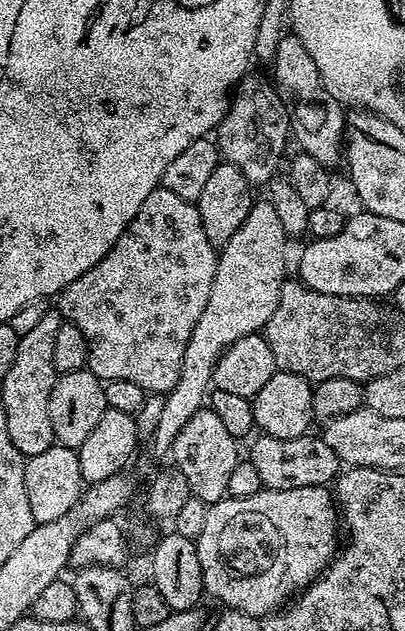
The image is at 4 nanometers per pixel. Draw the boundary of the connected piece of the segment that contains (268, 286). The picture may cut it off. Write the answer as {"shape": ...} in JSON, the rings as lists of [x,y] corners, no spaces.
{"shape":[[[258,200],[251,207],[247,219],[243,219],[243,227],[231,235],[225,245],[220,246],[217,254],[217,270],[215,283],[211,283],[211,299],[207,299],[207,307],[203,307],[203,315],[199,315],[199,323],[195,323],[195,331],[191,331],[191,339],[187,339],[187,351],[183,351],[183,363],[179,371],[179,383],[167,394],[164,394],[163,415],[159,418],[159,427],[154,431],[151,444],[157,449],[172,450],[179,431],[183,431],[183,423],[191,419],[206,404],[213,385],[213,372],[217,361],[225,353],[231,343],[240,337],[252,333],[260,334],[265,325],[275,315],[275,307],[281,301],[281,289],[285,286],[285,244],[287,238],[283,231],[283,223],[279,223],[279,211],[269,204],[268,200]]]}

